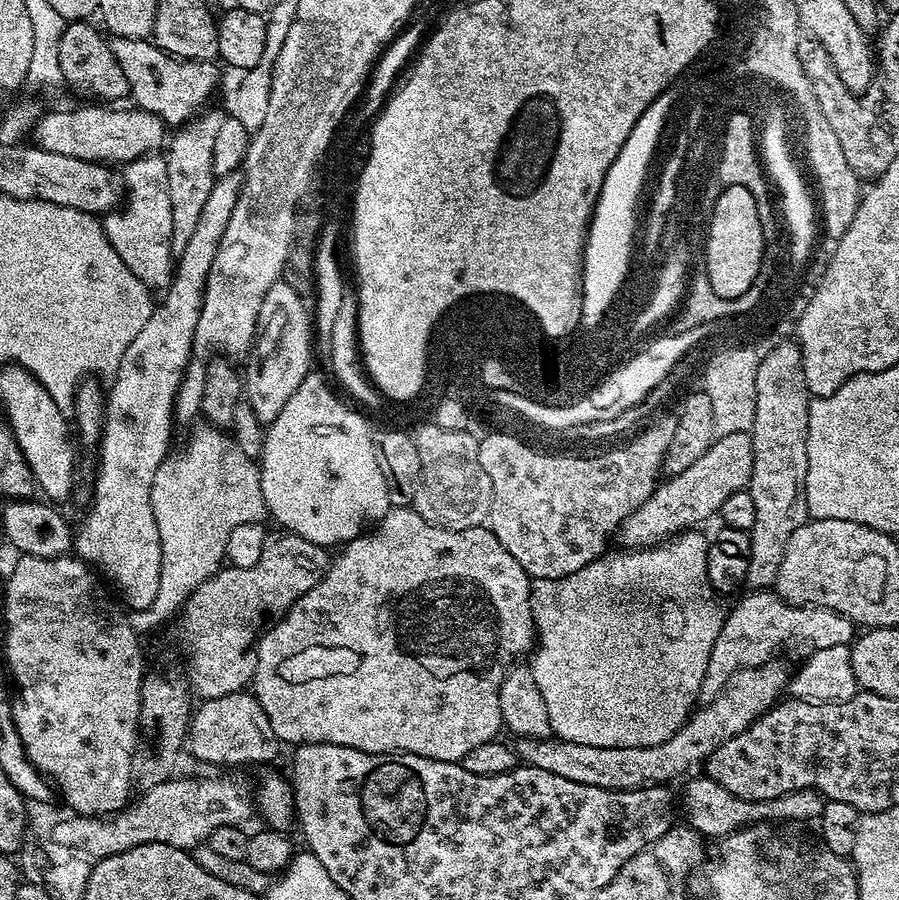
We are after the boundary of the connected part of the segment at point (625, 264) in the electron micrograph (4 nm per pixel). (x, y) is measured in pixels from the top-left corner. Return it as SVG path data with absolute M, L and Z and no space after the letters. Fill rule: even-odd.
M671 95L656 98L643 111L642 117L638 118L634 128L627 134L622 144L621 155L612 163L612 171L606 174L602 182L602 190L596 208L592 212L592 223L588 225L588 238L584 245L588 263L585 284L587 300L581 308L583 317L606 314L609 311L608 307L614 302L617 303L616 295L619 294L624 279L626 279L625 284L629 279L630 269L633 267L632 242L638 225L636 209L642 200L640 194L644 188L650 162L655 150L661 145L657 136L662 127L662 120L666 120L668 104L671 104L671 100ZM628 161L630 161L630 172L628 172Z

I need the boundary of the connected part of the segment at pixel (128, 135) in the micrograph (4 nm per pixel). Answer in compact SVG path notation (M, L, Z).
M88 102L85 108L72 108L69 112L48 112L37 119L31 133L35 147L50 150L54 154L66 154L70 158L97 162L127 162L140 156L151 156L165 147L166 125L164 121L141 108L129 106L111 112L111 107Z

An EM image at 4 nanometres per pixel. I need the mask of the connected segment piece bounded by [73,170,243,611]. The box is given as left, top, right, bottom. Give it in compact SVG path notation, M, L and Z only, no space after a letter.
M235 171L228 173L224 176L217 177L215 183L212 184L210 195L206 198L205 209L202 210L201 217L198 218L197 229L194 230L193 237L186 244L185 250L177 255L172 280L163 293L163 300L153 307L150 314L150 318L146 320L146 323L139 330L137 337L127 346L125 354L122 356L122 360L119 363L118 370L114 376L111 377L111 388L107 389L105 397L105 416L104 416L104 429L101 432L101 441L98 445L98 453L100 452L100 472L96 476L94 482L94 496L92 498L92 504L83 518L80 526L77 525L74 537L73 537L73 549L77 554L77 557L83 560L85 563L91 564L106 580L107 578L112 582L111 587L115 590L115 593L119 596L119 599L123 602L123 605L131 611L140 611L142 609L148 609L154 602L155 595L158 594L158 580L161 577L161 539L158 538L158 524L154 519L154 510L152 504L152 488L154 482L154 475L157 473L158 466L164 459L167 459L170 449L170 440L172 438L172 424L174 425L175 417L175 404L177 391L180 388L181 378L184 376L184 372L188 367L189 361L192 359L192 346L194 338L194 330L197 329L198 318L201 317L201 310L204 308L205 287L208 284L209 270L213 265L214 256L218 250L218 242L221 241L222 234L225 233L226 225L230 220L230 216L234 212L234 206L237 205L238 194L241 192L241 186L243 182L243 173L241 171Z

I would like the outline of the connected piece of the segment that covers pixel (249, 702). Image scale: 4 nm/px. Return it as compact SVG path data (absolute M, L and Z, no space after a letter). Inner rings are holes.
M245 690L203 701L190 717L186 748L204 764L264 764L279 754L282 741L274 734L255 695Z

